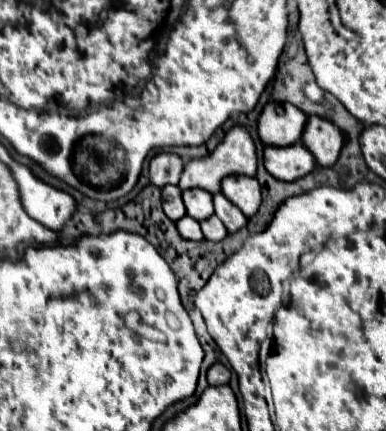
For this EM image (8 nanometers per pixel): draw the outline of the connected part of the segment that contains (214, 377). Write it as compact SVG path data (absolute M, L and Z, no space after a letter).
M214 363L208 371L208 383L210 385L222 385L230 381L230 371L222 363Z

